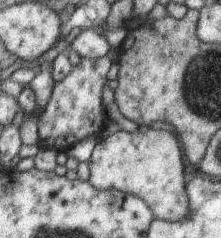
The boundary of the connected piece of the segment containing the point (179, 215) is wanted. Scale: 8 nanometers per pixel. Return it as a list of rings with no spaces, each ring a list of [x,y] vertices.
[[[121,130],[102,137],[89,161],[89,182],[99,190],[118,190],[141,197],[154,218],[175,222],[181,220],[189,207],[185,192],[184,163],[178,137],[167,130]]]

